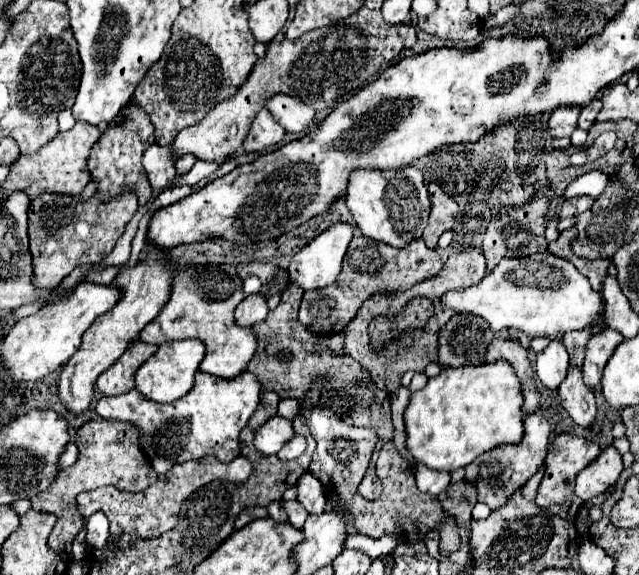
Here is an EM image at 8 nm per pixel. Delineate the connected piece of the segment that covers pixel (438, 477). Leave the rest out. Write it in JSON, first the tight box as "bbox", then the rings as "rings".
{"bbox":[414,465,450,497],"rings":[[[416,465],[414,475],[416,475],[418,489],[432,497],[438,497],[450,485],[450,473],[444,473],[444,471],[430,471],[428,467]]]}

